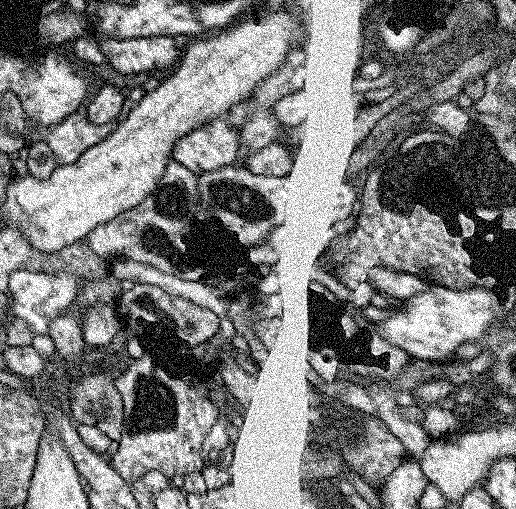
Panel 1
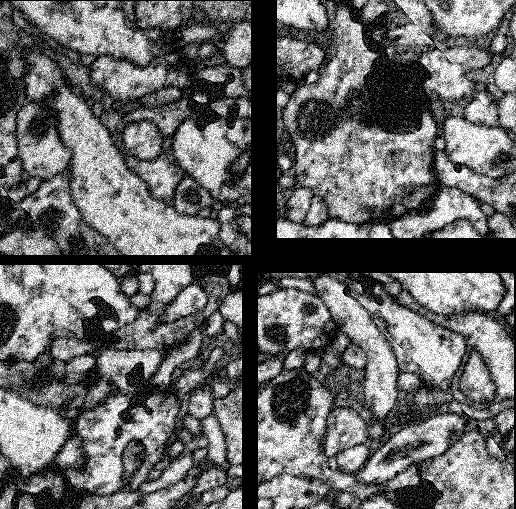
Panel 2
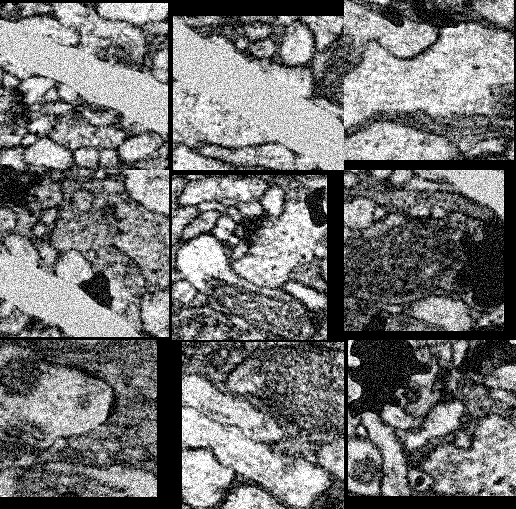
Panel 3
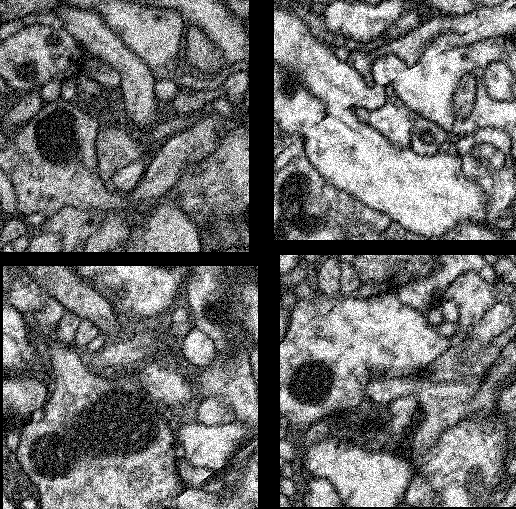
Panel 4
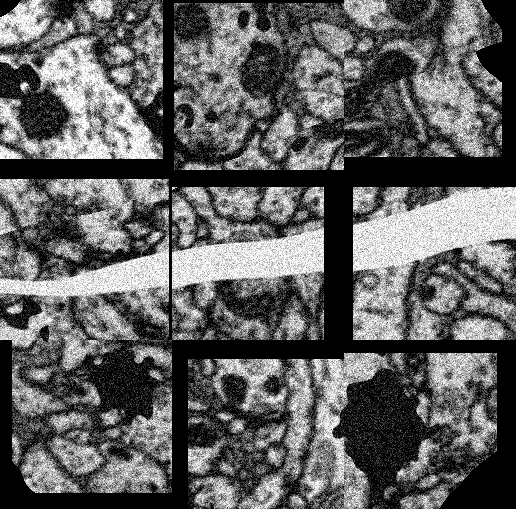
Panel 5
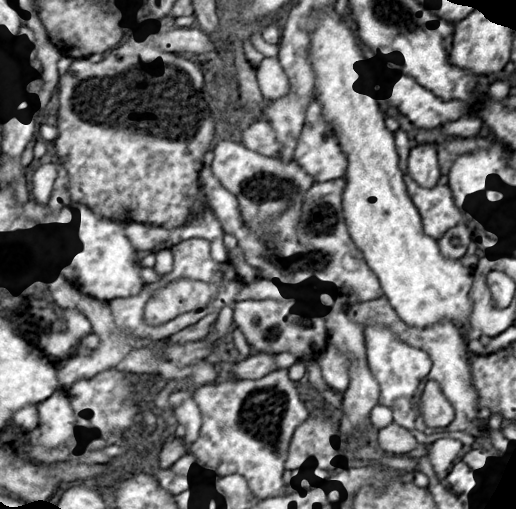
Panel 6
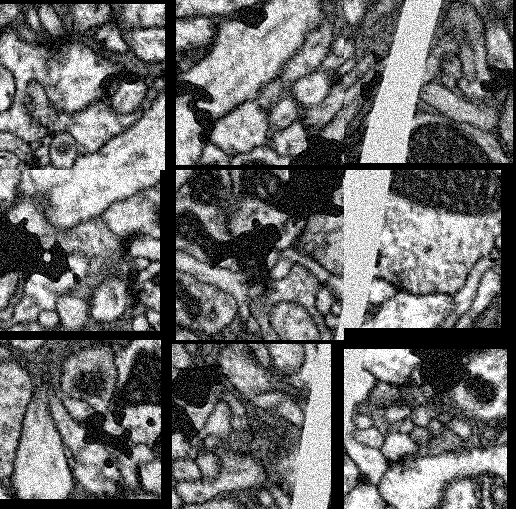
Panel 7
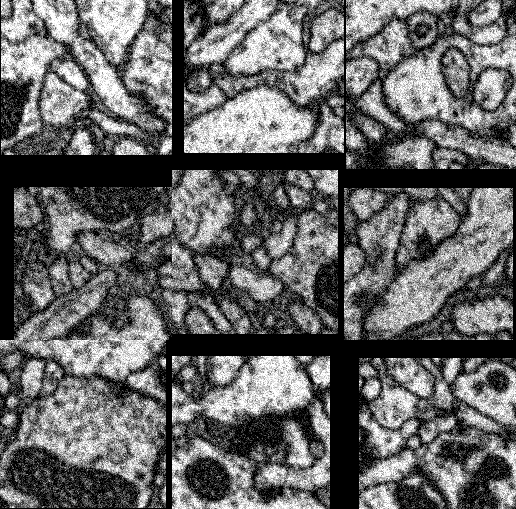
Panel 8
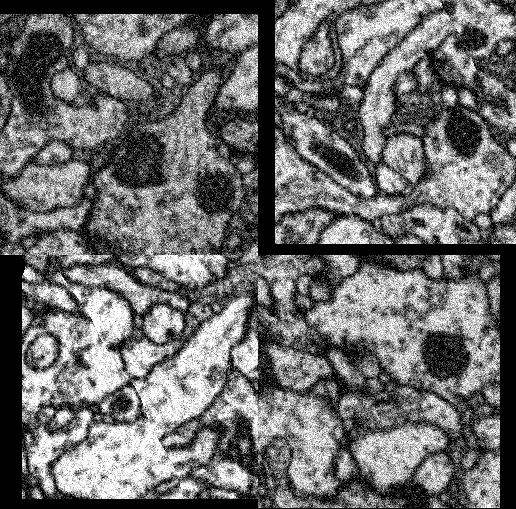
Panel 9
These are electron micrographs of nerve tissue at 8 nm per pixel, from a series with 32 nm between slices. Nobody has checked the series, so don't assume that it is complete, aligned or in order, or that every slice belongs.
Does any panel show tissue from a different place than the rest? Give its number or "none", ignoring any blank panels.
3

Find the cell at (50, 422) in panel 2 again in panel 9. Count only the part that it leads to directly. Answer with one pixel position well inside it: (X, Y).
(388, 459)

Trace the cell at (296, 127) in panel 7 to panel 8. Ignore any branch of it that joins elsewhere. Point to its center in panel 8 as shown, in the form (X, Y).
(364, 203)

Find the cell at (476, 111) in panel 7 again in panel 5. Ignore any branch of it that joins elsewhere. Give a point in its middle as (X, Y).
(343, 46)

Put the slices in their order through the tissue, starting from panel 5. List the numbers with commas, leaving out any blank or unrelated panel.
5, 9, 2, 4, 8, 6, 1, 7

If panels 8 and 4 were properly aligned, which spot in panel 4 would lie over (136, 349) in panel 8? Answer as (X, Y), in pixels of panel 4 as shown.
(405, 329)

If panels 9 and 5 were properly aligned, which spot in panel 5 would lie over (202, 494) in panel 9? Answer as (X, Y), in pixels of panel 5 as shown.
(286, 364)

